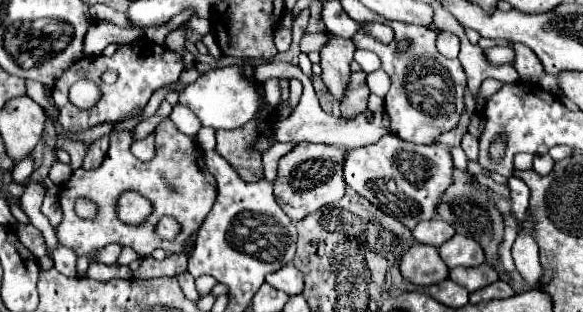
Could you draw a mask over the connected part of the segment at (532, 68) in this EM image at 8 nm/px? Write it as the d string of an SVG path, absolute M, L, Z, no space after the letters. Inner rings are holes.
M513 44L513 50L517 54L513 68L519 72L519 78L523 82L539 82L545 70L541 70L541 60L533 54L533 50L529 50L523 44Z

